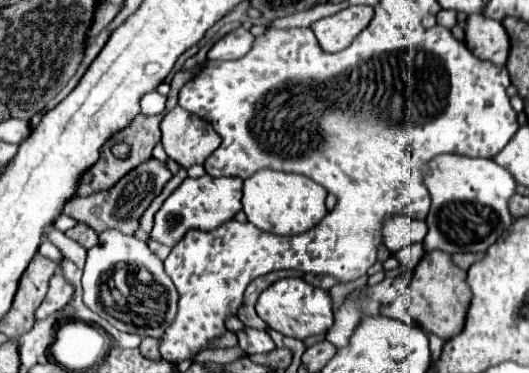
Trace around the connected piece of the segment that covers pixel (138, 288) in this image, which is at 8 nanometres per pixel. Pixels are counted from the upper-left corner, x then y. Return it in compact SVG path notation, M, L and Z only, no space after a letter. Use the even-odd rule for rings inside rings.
M113 229L99 233L99 243L87 251L83 273L83 301L91 311L107 319L119 331L137 333L141 337L161 337L175 321L177 299L179 293L163 271L163 261L151 253L145 241ZM139 271L149 271L151 283L141 283L137 279Z

